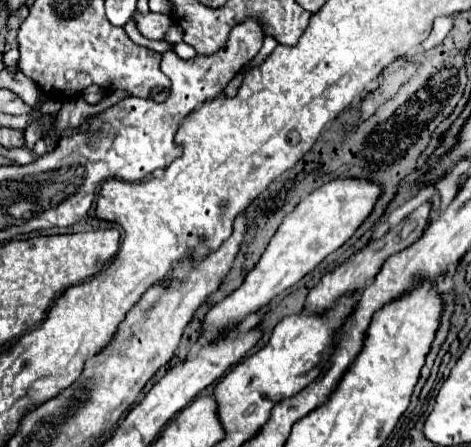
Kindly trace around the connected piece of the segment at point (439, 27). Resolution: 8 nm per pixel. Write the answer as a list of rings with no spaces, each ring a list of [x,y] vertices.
[[[442,16],[442,18],[434,20],[432,32],[430,32],[430,36],[422,42],[422,46],[424,46],[426,50],[430,50],[430,48],[434,48],[436,44],[440,44],[440,42],[448,36],[448,32],[450,32],[450,28],[452,28],[452,22],[454,22],[454,16]]]

